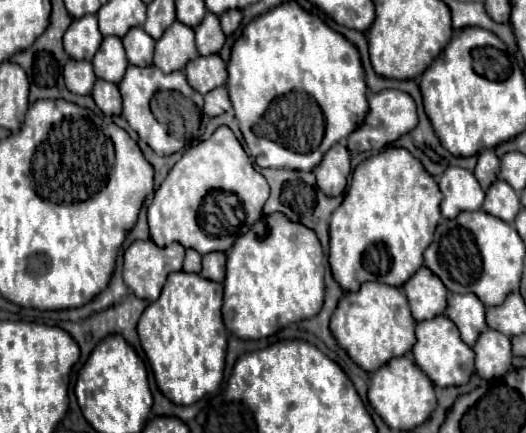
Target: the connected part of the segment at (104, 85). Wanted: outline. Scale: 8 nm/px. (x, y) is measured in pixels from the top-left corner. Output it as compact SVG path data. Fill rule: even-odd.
M97 78L91 96L103 114L121 114L121 96L119 88L113 82Z

